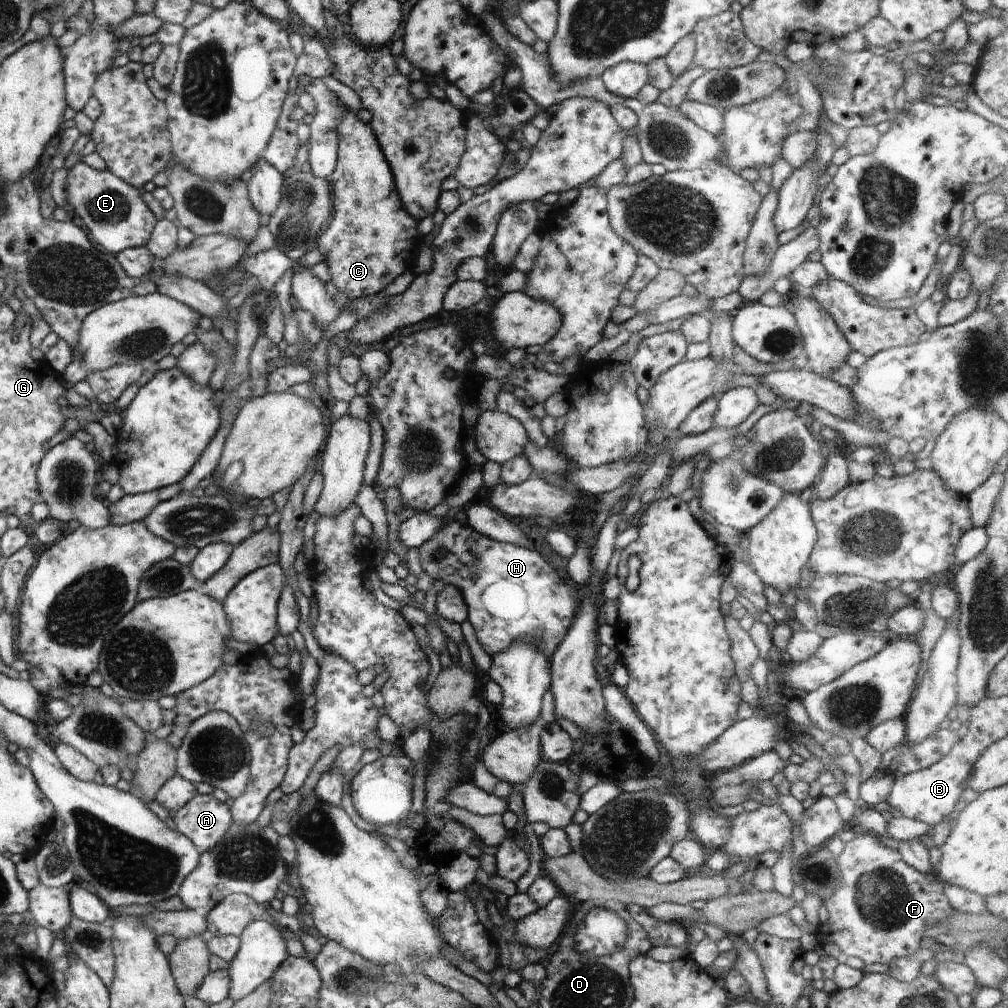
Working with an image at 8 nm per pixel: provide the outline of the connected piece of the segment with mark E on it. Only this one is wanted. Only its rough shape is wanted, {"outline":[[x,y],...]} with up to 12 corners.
{"outline":[[76,159],[66,200],[114,256],[148,246],[142,189]]}

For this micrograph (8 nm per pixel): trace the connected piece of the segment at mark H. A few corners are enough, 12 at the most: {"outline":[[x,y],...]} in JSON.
{"outline":[[447,515],[422,571],[462,592],[482,649],[551,657],[579,609],[538,551]]}

